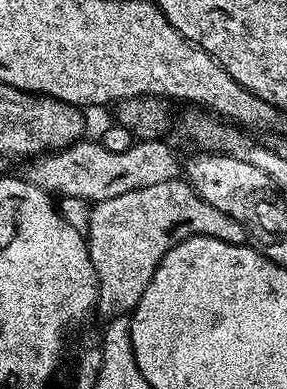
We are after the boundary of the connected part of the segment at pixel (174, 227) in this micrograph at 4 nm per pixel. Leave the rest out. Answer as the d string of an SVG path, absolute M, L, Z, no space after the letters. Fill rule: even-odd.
M185 179L140 187L140 191L127 191L125 195L116 195L116 199L97 202L91 208L84 236L98 276L98 305L106 315L126 315L134 310L160 259L175 241L186 237L215 237L233 245L245 245L248 241L246 228L204 200Z

